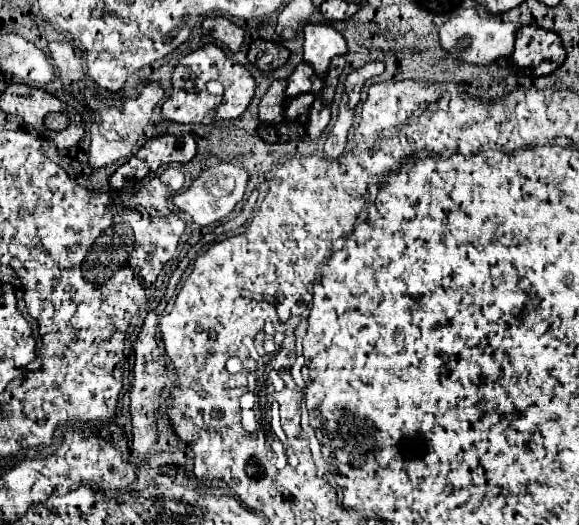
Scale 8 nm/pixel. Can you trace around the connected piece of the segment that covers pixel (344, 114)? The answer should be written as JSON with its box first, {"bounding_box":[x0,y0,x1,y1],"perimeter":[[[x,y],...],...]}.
{"bounding_box":[325,95,353,159],"perimeter":[[[343,95],[341,105],[339,105],[339,113],[337,113],[337,121],[325,141],[327,157],[337,159],[341,155],[341,151],[345,149],[345,139],[347,139],[347,131],[351,127],[351,121],[353,121],[353,111],[347,107],[347,95]]]}

